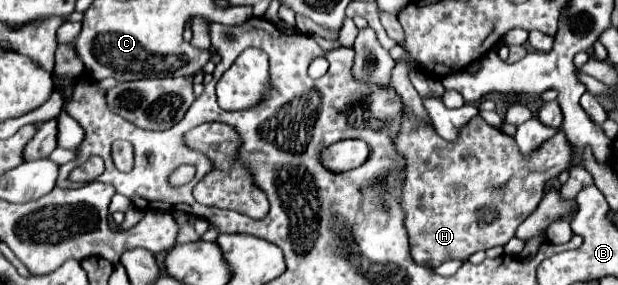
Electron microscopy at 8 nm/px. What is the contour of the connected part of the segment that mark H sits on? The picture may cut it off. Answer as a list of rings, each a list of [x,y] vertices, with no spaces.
[[[407,105],[401,107],[401,131],[395,139],[395,149],[405,159],[401,205],[405,213],[403,225],[409,235],[409,251],[415,263],[433,269],[449,259],[467,261],[477,251],[503,247],[515,235],[515,229],[537,209],[545,195],[545,185],[561,171],[571,169],[571,147],[563,131],[543,141],[531,155],[523,155],[511,135],[487,125],[479,115],[461,127],[457,141],[445,141],[431,123],[419,119]]]

